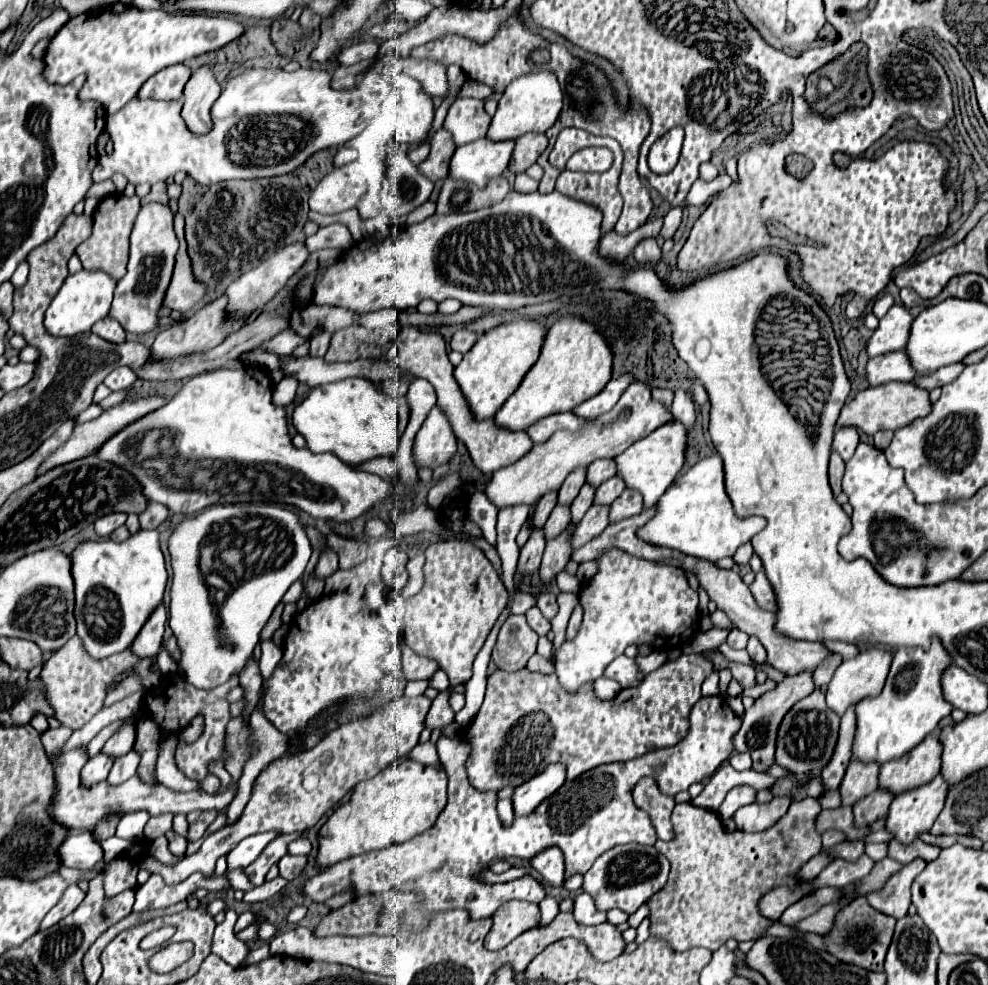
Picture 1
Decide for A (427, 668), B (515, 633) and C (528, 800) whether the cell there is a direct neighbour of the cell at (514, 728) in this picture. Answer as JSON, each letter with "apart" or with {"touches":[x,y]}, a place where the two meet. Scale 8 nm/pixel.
{"A":"apart","B":{"touches":[511,671]},"C":{"touches":[543,768]}}

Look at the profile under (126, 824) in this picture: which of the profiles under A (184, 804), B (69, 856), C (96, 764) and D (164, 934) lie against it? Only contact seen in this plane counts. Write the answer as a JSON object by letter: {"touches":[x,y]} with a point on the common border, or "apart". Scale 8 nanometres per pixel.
{"A":{"touches":[138,810]},"B":"apart","C":"apart","D":"apart"}

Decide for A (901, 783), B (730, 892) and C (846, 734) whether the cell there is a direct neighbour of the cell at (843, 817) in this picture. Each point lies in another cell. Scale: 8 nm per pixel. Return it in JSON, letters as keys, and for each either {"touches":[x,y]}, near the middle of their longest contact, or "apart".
{"A":"apart","B":{"touches":[815,822]},"C":"apart"}

